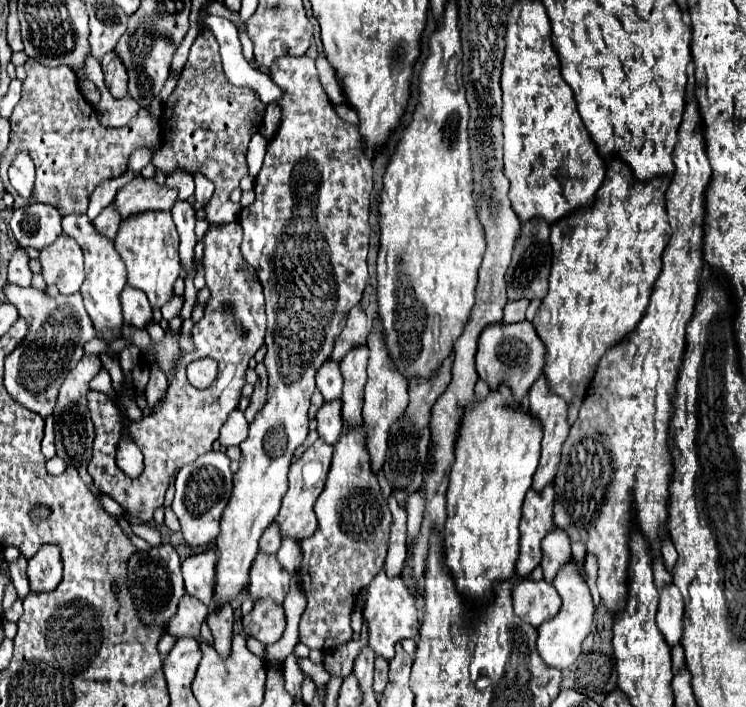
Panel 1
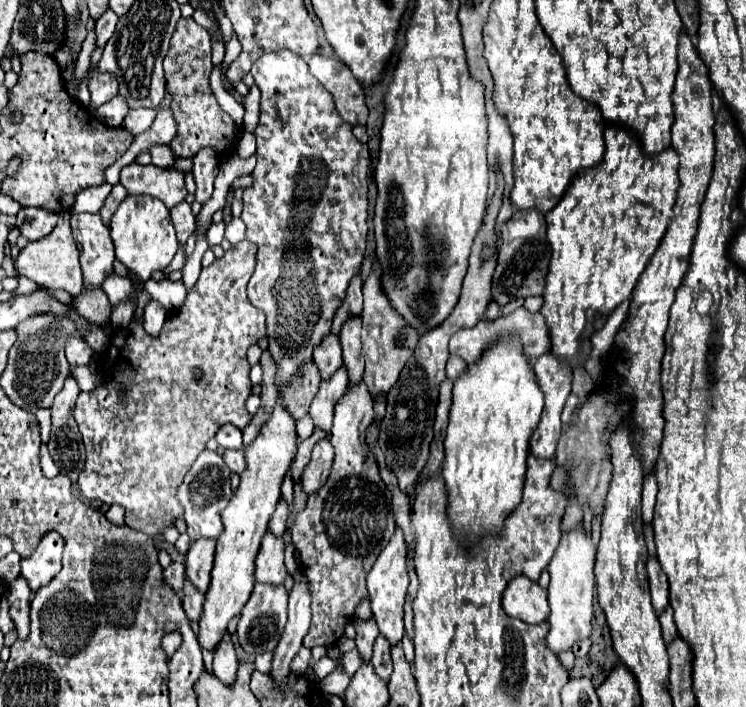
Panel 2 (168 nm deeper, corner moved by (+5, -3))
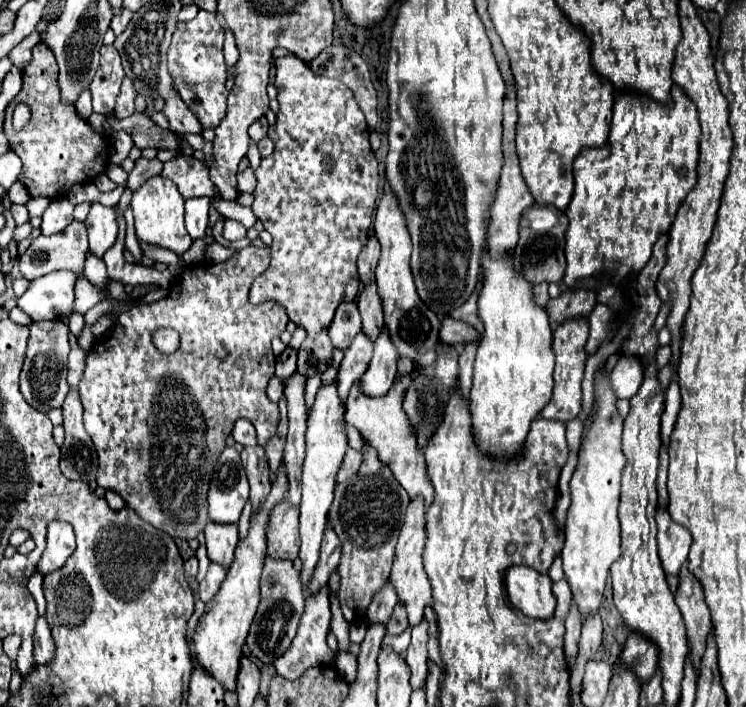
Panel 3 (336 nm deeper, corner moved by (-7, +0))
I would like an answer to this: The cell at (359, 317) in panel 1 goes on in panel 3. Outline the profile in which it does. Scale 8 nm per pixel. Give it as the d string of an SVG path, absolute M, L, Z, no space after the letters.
M372 233L366 247L362 249L362 253L358 257L358 275L364 285L368 285L368 281L374 279L374 269L378 265L378 257L380 257L380 243L378 243L376 235Z

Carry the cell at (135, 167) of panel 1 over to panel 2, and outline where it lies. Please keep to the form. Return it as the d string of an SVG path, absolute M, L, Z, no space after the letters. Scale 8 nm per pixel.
M166 94L164 100L162 100L162 104L160 104L160 110L158 110L158 116L156 116L154 124L152 124L146 132L138 134L138 136L134 138L134 142L130 144L130 148L126 150L126 154L124 154L120 160L116 160L116 162L106 170L104 176L106 176L106 182L108 182L108 184L116 186L116 184L120 182L120 180L118 180L118 174L120 174L120 170L122 170L124 166L132 164L140 154L150 152L152 146L168 144L168 142L176 136L176 122L174 122L170 104L172 104L172 96Z

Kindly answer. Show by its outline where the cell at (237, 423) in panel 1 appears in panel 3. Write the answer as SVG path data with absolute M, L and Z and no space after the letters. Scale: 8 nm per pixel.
M238 419L236 425L234 425L234 431L232 431L232 437L236 443L240 445L250 445L254 447L256 445L256 433L254 433L254 425L248 421L248 419Z

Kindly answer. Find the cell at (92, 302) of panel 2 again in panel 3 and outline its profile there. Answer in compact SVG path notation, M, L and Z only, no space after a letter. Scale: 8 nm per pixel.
M88 251L88 257L86 257L84 277L88 277L94 285L102 285L102 283L106 283L106 281L108 281L104 261L102 261L100 257L96 257L92 251Z

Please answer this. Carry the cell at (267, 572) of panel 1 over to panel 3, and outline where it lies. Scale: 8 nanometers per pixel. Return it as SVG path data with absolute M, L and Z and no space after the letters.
M280 501L272 507L266 525L266 541L268 541L268 555L290 559L298 557L300 537L298 537L298 515L300 509L290 505L288 501Z

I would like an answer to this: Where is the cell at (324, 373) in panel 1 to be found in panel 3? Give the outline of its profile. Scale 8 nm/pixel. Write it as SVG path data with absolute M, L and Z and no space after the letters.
M356 301L340 303L332 319L332 325L328 327L334 349L346 351L346 347L352 343L352 337L356 337L360 329L362 329L362 321L360 321L360 311Z

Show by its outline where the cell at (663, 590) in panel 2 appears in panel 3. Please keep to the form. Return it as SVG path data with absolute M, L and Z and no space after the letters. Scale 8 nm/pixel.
M656 509L656 525L658 525L658 553L662 559L662 567L666 573L680 573L680 565L688 559L692 535L686 527L672 521L668 509Z

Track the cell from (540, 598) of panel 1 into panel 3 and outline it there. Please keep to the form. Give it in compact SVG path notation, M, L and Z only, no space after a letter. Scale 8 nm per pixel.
M514 565L504 577L510 603L532 619L550 619L554 615L556 597L552 595L552 581L526 565Z

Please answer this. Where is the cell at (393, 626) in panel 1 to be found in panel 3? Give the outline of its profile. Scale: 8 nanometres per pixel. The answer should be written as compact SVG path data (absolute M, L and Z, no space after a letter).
M418 495L410 501L408 509L406 509L406 519L404 519L404 525L400 529L400 537L398 537L398 545L396 545L396 557L394 557L394 565L392 565L392 573L390 573L390 581L392 585L396 587L396 593L398 593L398 599L404 601L406 609L408 609L408 619L410 619L410 626L398 636L389 636L390 645L384 645L384 647L390 646L397 653L404 655L408 649L411 639L412 625L416 625L416 621L420 621L424 617L424 607L428 605L428 601L432 599L432 587L430 587L430 581L426 577L426 571L424 571L424 565L422 565L422 549L424 549L424 543L426 543L426 519L424 519L424 513L426 513L426 507L424 507L424 499Z

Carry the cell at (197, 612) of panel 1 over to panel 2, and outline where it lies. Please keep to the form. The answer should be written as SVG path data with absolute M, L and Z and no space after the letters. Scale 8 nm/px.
M186 580L184 588L182 588L182 608L190 622L200 620L202 606L204 606L204 594L200 594L196 588L192 588L192 584Z

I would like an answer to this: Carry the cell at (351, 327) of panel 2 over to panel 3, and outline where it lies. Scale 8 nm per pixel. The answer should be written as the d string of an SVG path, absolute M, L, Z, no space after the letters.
M374 281L370 285L366 285L364 291L360 293L358 307L360 307L360 315L362 315L364 333L368 333L372 339L376 339L384 325L384 317L382 317L382 299L378 295L378 287Z

